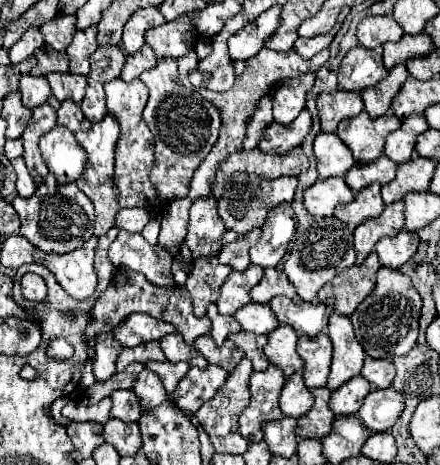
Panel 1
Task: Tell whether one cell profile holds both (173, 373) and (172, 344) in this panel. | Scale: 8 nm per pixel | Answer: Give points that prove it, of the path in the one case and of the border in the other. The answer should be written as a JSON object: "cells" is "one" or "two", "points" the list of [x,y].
{"cells":"two","points":[[166,359],[169,362],[174,363],[185,361],[188,362],[192,367]]}

